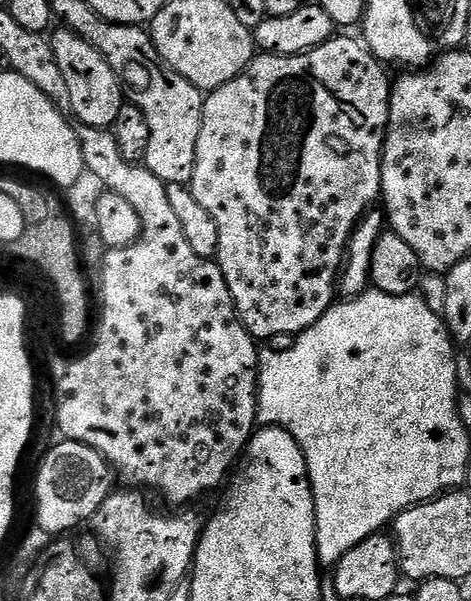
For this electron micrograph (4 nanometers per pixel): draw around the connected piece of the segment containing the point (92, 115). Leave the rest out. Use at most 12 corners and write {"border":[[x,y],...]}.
{"border":[[66,28],[49,37],[69,115],[113,129],[122,85],[100,50]]}

